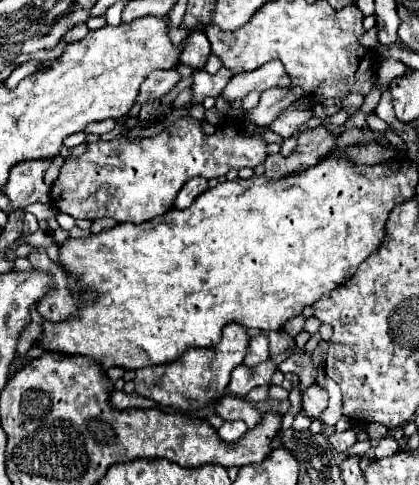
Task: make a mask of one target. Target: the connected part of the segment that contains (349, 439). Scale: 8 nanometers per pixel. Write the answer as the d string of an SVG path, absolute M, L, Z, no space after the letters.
M350 428L350 430L346 430L346 432L334 432L332 436L330 436L330 444L332 444L332 448L336 450L336 452L346 452L350 446L354 446L356 444L356 428Z

